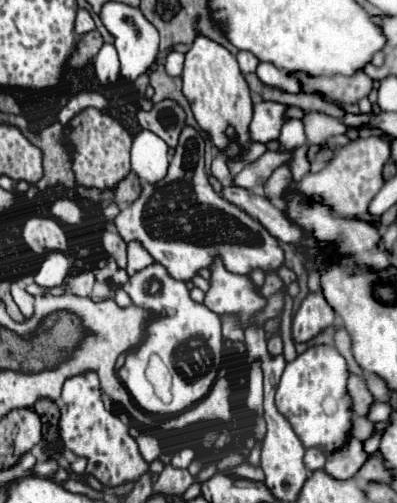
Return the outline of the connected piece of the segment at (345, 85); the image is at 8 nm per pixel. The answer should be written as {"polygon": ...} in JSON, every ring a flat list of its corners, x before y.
{"polygon":[[360,71,354,75,336,75,336,77,312,77,308,73,290,73,300,81,302,93,322,95,338,105,354,105,360,99,368,97,372,91,372,79]]}

